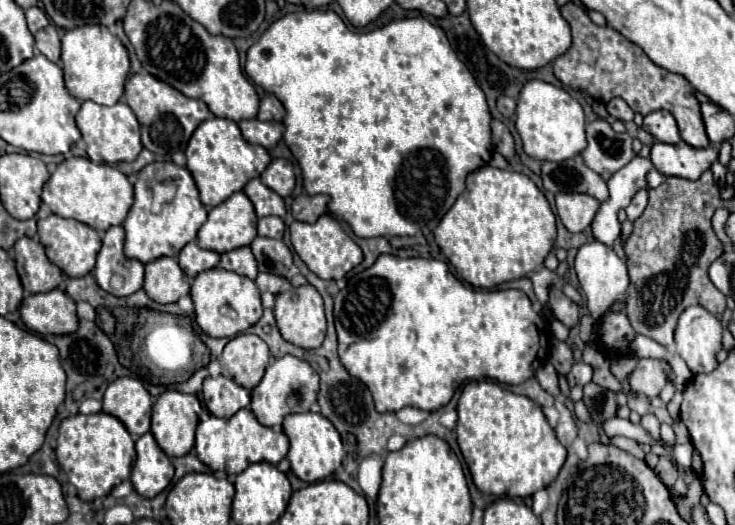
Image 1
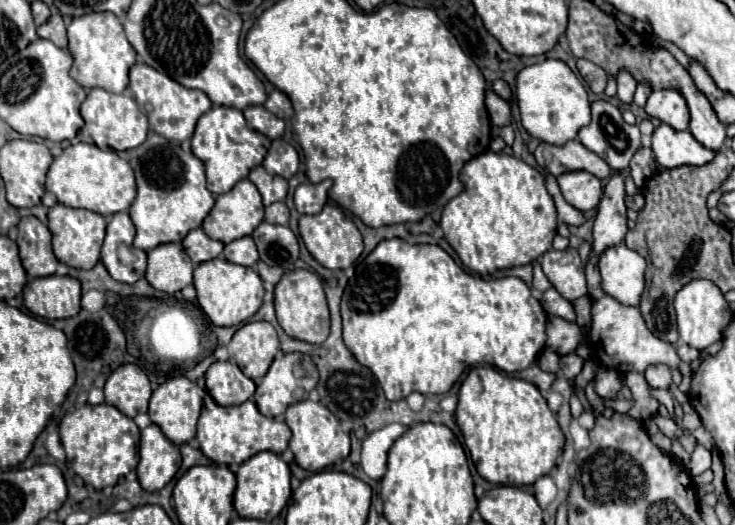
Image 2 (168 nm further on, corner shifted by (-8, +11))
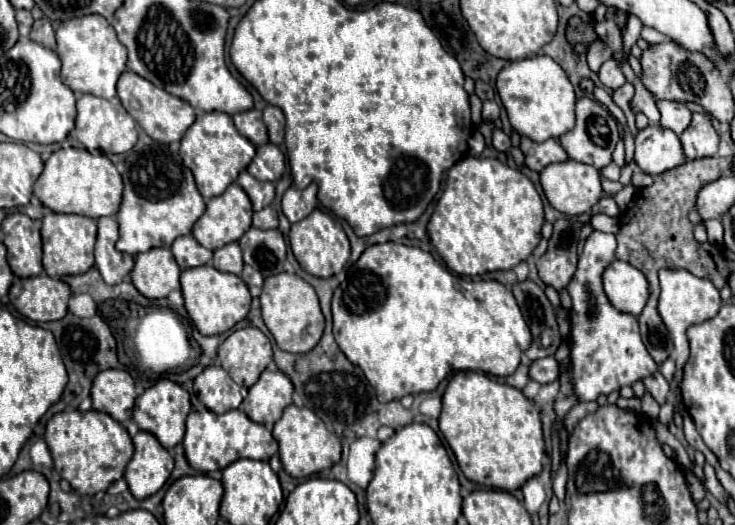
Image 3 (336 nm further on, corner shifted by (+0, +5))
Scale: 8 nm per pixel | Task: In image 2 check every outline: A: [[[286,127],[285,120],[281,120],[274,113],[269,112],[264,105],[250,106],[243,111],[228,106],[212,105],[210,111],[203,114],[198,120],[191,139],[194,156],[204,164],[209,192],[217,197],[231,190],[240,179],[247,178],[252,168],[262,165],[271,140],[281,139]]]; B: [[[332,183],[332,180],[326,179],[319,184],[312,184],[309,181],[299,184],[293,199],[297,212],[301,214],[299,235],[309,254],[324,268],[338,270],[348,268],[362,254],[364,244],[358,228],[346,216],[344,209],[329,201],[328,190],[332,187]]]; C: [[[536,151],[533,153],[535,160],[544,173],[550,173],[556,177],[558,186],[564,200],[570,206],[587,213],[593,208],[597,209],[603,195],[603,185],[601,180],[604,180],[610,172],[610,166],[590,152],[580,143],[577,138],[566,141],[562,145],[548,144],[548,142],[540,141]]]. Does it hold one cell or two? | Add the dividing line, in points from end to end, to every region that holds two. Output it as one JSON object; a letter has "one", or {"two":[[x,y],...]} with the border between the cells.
{"A":{"two":[[243,111],[242,114],[245,122],[252,129],[262,133],[270,141]]},"B":{"two":[[329,201],[316,213],[301,215]]},"C":{"two":[[556,177],[563,171],[586,169],[600,180]]}}

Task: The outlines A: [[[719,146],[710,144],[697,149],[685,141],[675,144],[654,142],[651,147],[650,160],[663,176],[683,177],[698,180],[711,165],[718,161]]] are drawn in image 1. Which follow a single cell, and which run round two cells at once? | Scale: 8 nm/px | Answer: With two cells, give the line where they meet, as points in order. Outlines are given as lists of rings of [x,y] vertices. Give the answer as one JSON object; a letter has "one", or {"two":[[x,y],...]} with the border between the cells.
{"A":"one"}

